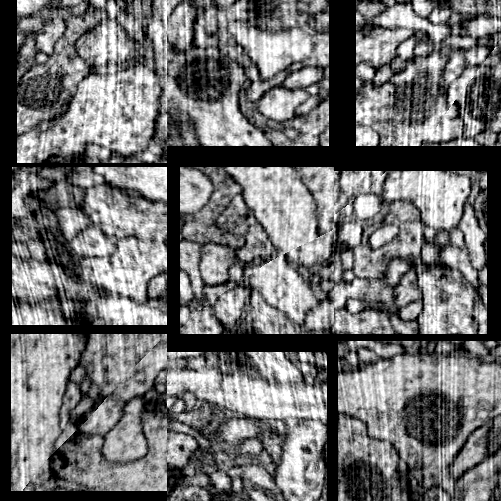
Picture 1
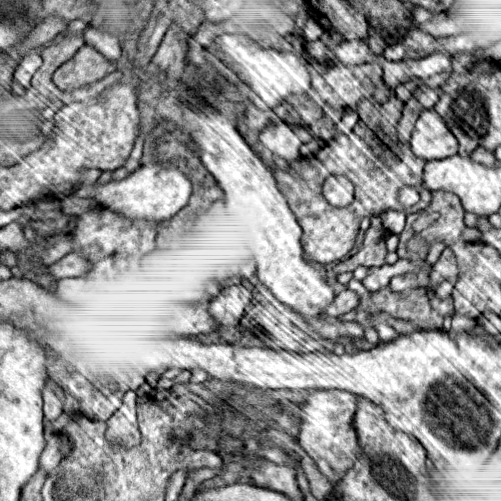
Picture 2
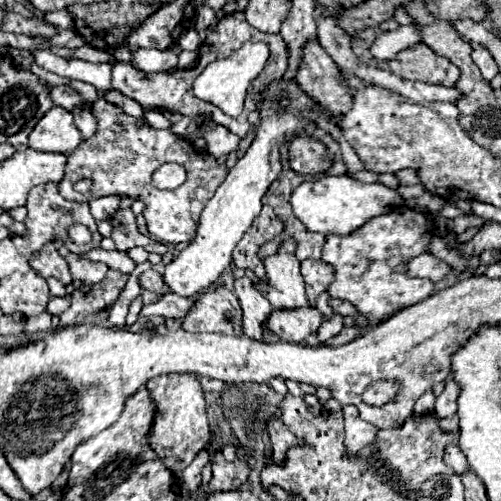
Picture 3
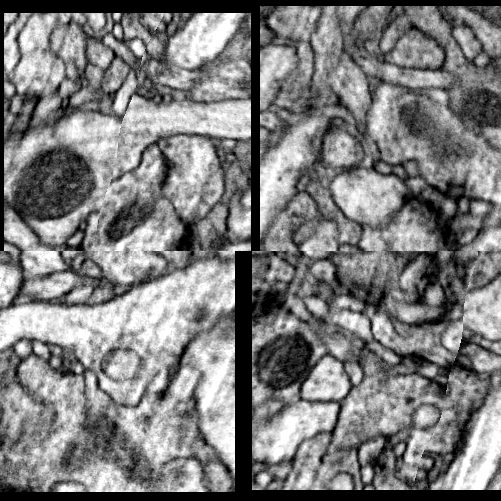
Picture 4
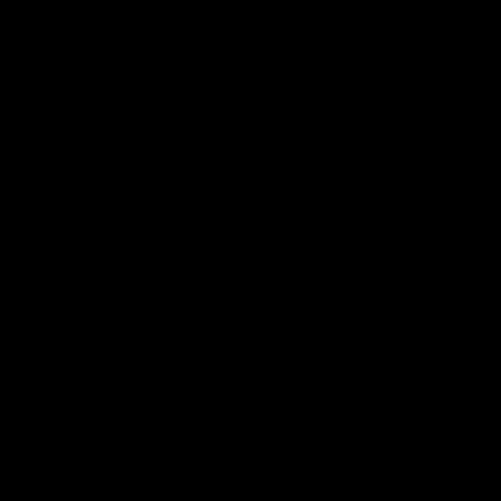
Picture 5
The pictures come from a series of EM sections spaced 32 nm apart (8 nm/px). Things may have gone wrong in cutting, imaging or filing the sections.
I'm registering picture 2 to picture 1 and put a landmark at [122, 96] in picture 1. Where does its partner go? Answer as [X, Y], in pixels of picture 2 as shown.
[103, 114]

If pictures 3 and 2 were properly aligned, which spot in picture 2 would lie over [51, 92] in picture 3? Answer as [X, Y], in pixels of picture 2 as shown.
[434, 95]

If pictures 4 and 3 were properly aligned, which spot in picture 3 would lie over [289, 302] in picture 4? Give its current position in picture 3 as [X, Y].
[21, 54]

